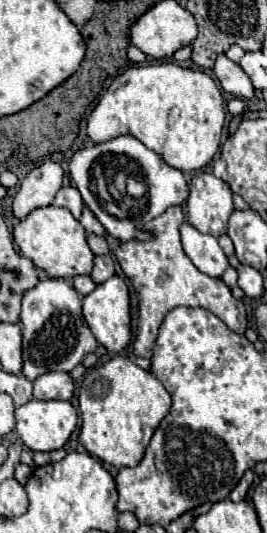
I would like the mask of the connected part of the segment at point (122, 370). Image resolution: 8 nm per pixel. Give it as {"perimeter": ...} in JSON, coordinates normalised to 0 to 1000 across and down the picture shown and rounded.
{"perimeter":[[[431,666],[401,681],[386,681],[363,692],[333,692],[303,715],[296,730],[296,767],[303,767],[303,812],[296,831],[363,861],[446,876],[506,876],[543,850],[543,839],[566,827],[566,816],[581,812],[603,786],[633,775],[640,764],[640,741],[610,726],[610,719],[566,700],[506,685],[483,670]]]}

